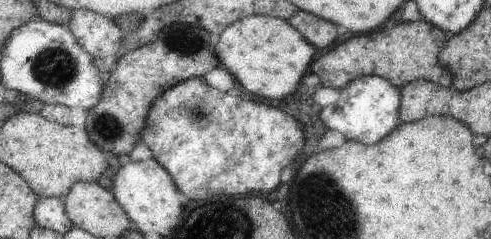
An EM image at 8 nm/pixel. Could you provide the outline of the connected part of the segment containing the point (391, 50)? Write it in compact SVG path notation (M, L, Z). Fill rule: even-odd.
M396 20L392 22L391 25L387 25L386 28L354 35L344 40L342 44L334 46L332 50L329 49L328 52L324 52L320 58L314 60L313 67L310 67L310 70L318 76L318 84L325 87L334 87L336 89L341 89L346 83L362 75L376 75L382 77L390 81L390 84L398 86L399 88L416 79L427 80L442 87L450 87L452 77L449 75L447 69L442 68L438 60L441 48L446 44L446 38L450 37L448 34L444 34L444 31L439 29L437 25L430 24L424 20L410 22L400 22Z

